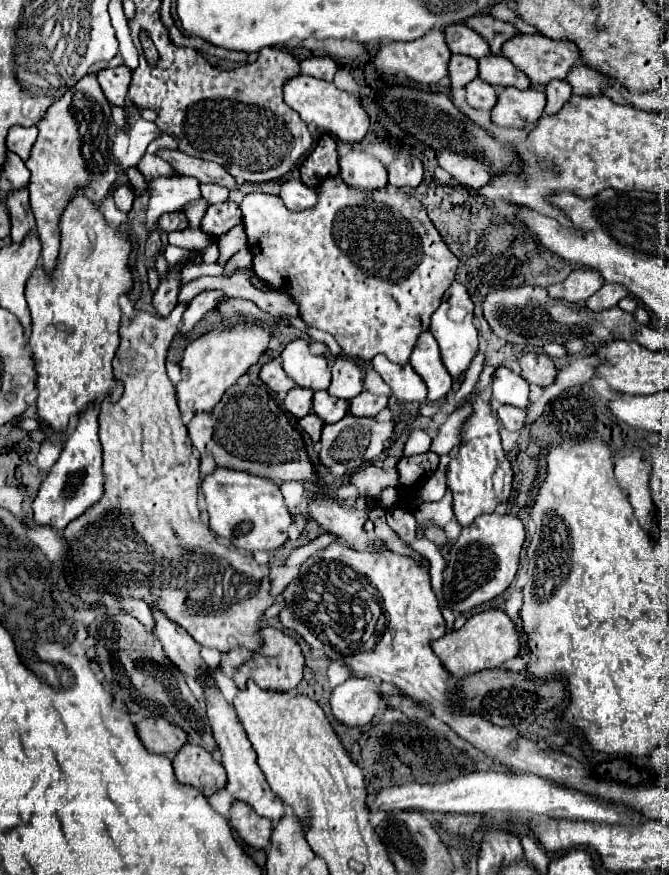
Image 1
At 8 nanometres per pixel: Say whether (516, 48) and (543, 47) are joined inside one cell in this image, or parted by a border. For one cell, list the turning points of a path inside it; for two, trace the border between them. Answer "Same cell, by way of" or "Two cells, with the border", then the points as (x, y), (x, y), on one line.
Same cell, by way of (529, 52)

